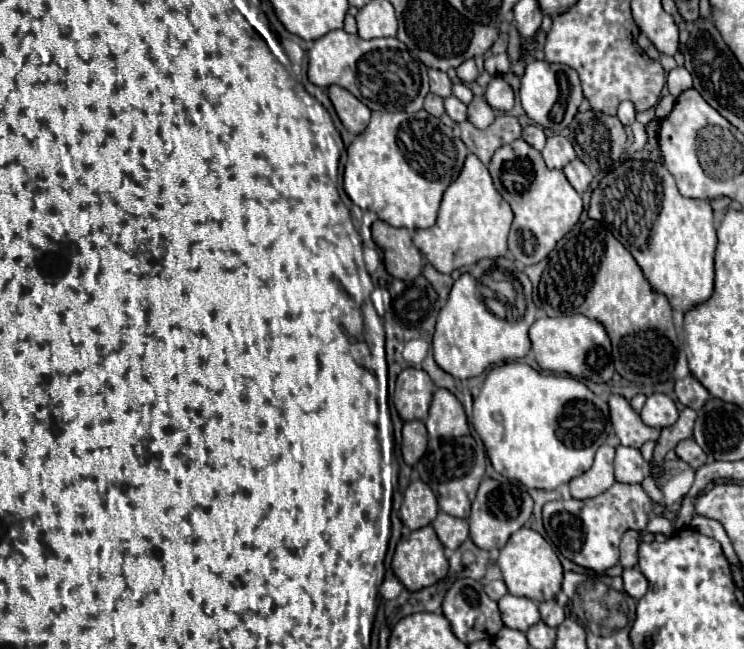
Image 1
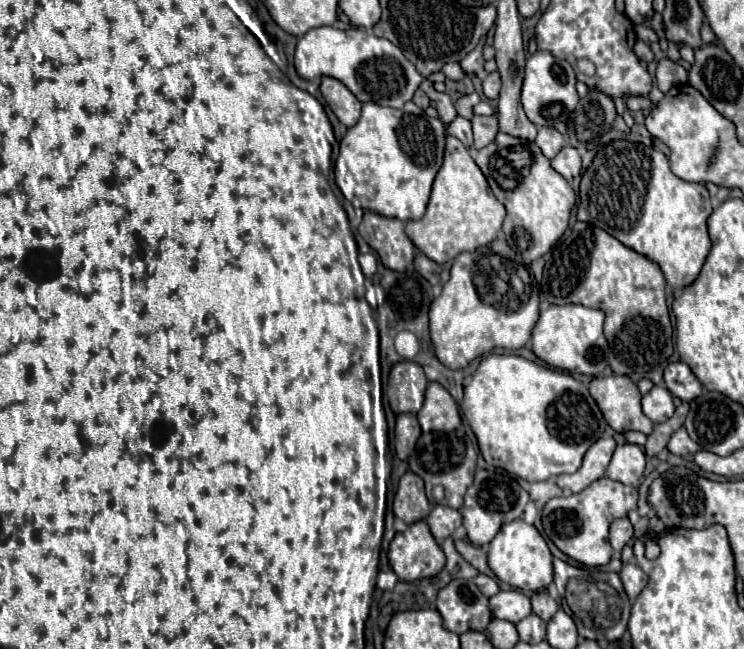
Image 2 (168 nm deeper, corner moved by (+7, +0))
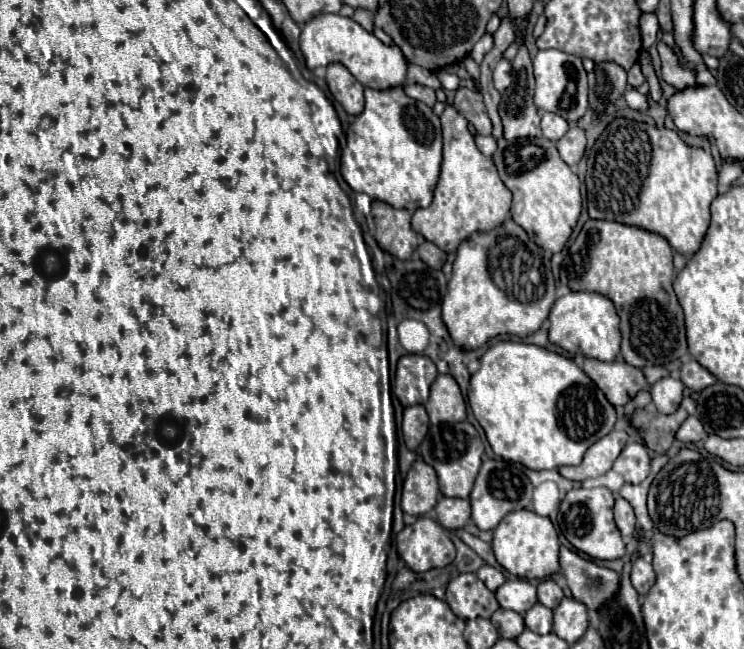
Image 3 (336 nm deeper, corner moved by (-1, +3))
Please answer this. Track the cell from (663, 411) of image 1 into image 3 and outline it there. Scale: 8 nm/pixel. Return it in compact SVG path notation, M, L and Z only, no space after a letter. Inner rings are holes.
M663 377L651 387L651 397L653 405L657 407L659 413L675 413L675 409L681 405L683 399L683 389L685 385L679 379L673 377Z

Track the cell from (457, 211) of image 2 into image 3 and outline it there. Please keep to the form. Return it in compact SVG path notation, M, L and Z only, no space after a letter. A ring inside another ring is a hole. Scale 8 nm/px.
M447 105L441 115L443 125L443 163L441 177L435 187L433 203L427 209L413 213L413 229L427 241L435 243L445 253L457 251L457 247L471 237L471 233L485 233L499 227L509 217L511 191L503 185L491 157L485 157L473 143L467 119Z

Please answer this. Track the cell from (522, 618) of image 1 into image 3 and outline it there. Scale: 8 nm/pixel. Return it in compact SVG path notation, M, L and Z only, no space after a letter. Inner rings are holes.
M513 579L505 581L509 585L501 585L495 591L495 597L503 609L511 609L515 613L527 613L537 603L537 589L535 585L529 585L529 581L523 579Z

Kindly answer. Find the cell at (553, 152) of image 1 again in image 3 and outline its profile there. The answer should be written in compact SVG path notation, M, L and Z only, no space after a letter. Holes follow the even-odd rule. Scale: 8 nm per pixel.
M541 113L541 129L543 129L543 135L549 139L549 141L559 141L559 137L563 137L569 129L567 121L555 113Z

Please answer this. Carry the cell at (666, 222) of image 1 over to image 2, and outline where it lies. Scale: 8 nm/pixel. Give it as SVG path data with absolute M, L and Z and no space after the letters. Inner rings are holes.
M611 140L583 172L577 220L599 226L621 244L657 262L673 290L689 286L711 250L707 218L711 214L705 184L677 178L661 150L627 140Z

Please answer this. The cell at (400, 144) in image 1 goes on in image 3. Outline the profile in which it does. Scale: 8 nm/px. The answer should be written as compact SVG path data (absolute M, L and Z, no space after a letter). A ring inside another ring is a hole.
M365 89L365 109L349 125L346 138L341 175L355 193L367 193L371 199L407 211L431 205L443 149L441 121L431 107L407 97L403 89Z

